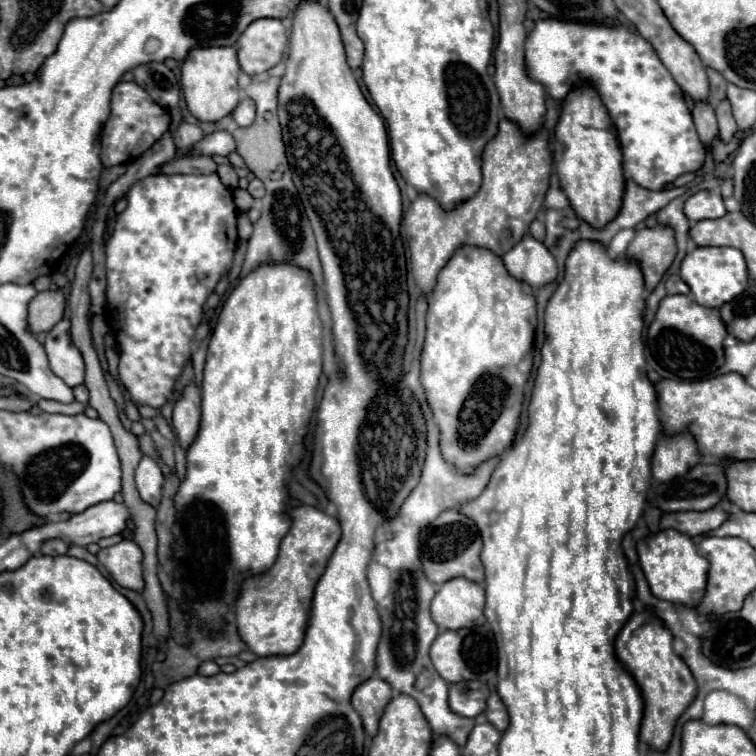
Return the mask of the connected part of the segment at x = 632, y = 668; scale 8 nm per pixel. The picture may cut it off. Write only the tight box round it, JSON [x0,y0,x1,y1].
[616,611,696,751]

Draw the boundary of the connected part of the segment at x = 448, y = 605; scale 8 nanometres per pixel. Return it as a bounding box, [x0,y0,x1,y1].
[430,577,484,629]

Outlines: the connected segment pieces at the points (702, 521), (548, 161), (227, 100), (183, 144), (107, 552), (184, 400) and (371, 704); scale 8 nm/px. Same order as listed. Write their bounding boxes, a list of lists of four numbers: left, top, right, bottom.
[[658,509,728,537],[402,119,552,299],[182,47,240,123],[172,121,204,149],[96,539,144,591],[172,381,200,449],[352,675,394,737]]

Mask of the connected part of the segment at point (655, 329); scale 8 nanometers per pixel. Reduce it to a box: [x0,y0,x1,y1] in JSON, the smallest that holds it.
[648,295,726,381]

